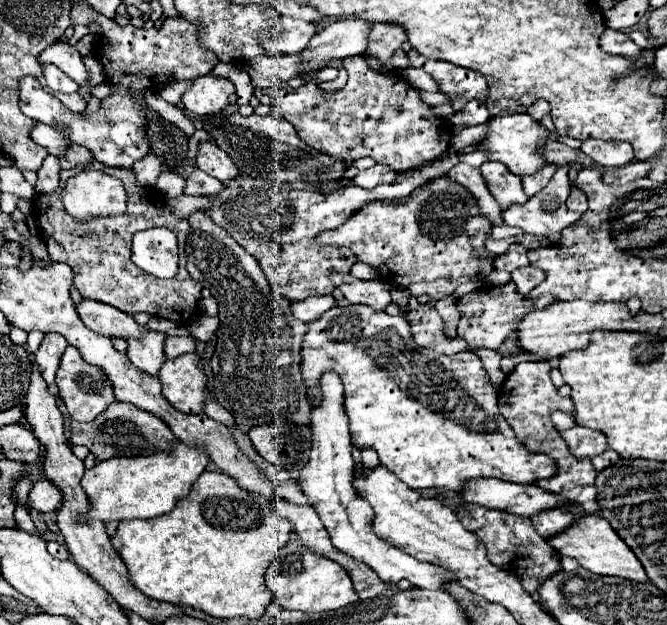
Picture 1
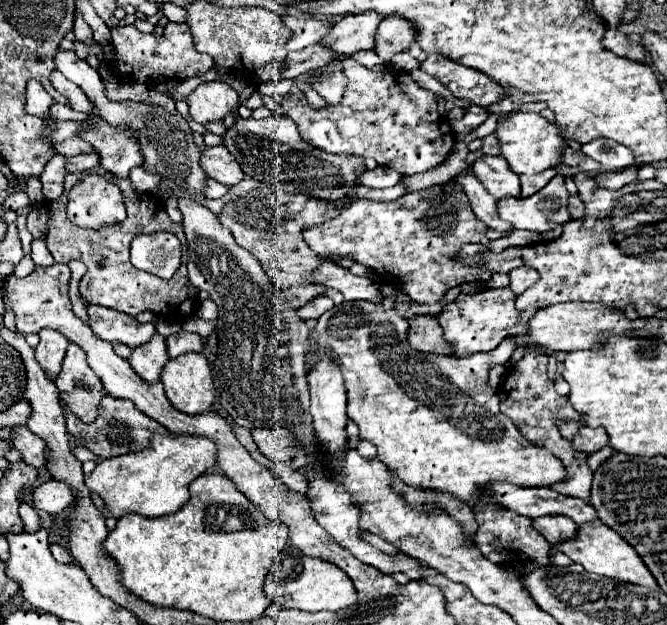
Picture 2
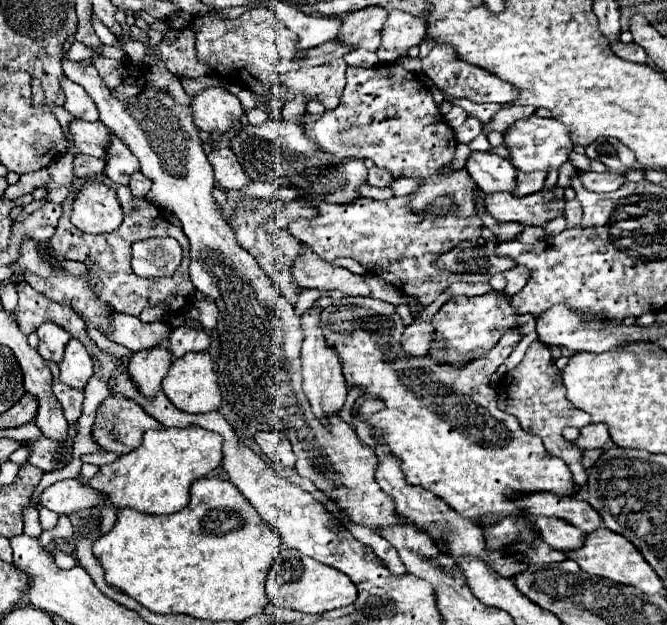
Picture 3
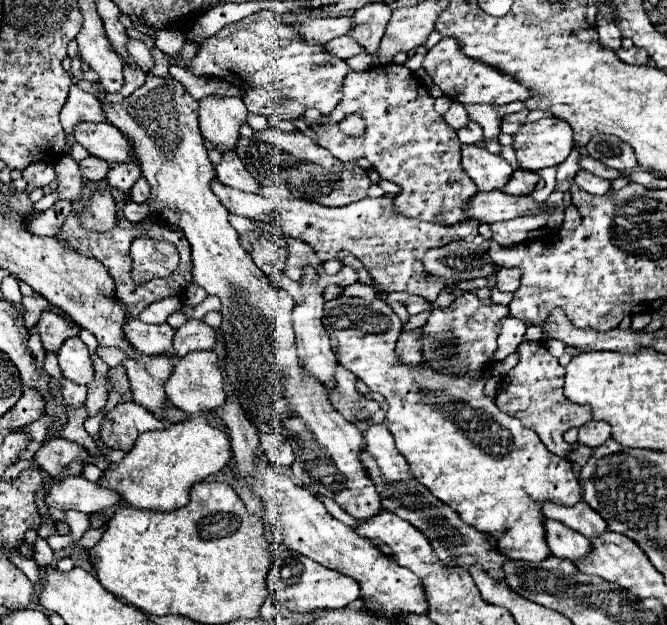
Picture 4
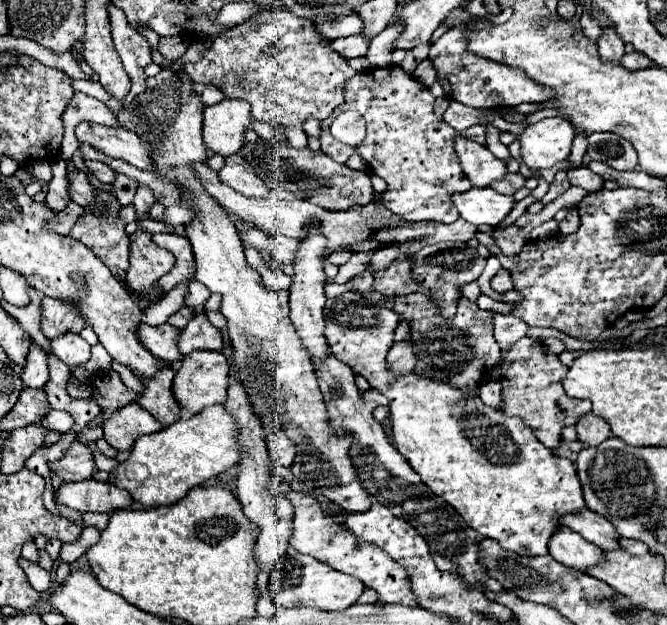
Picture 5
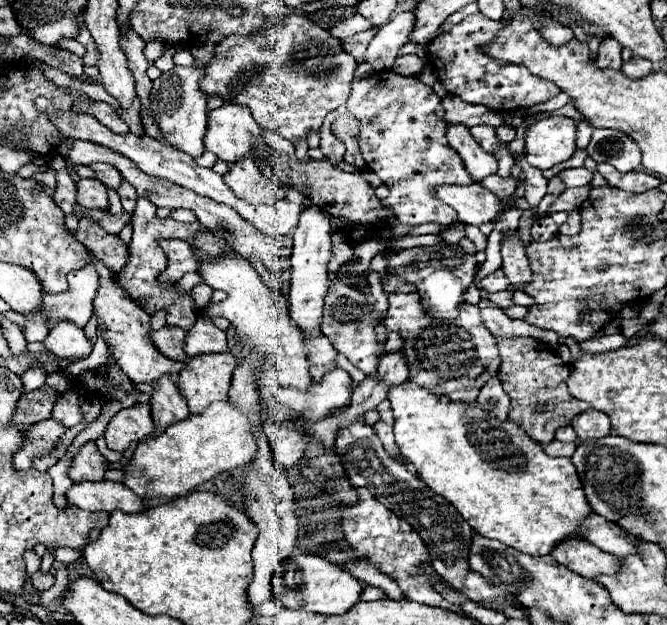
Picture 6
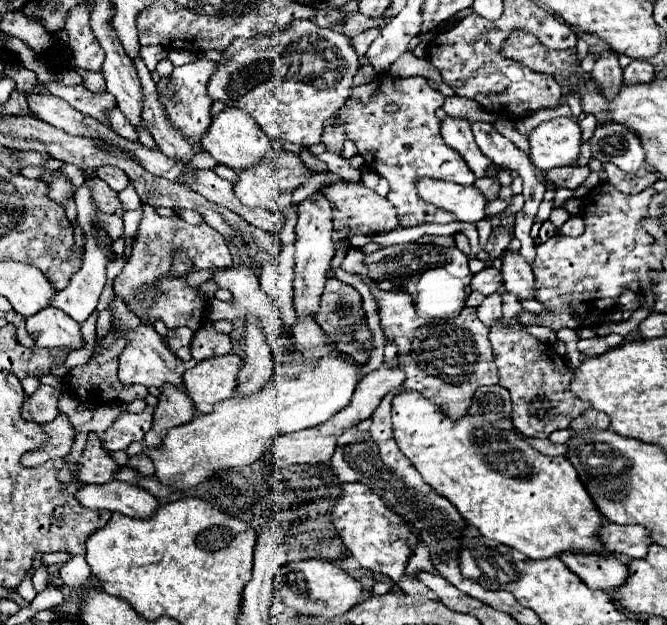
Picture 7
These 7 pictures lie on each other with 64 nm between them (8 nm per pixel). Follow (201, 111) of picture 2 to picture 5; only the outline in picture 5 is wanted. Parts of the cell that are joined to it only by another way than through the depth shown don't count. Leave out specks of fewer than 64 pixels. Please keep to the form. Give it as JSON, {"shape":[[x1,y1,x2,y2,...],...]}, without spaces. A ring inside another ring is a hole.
{"shape":[[226,98,218,104,204,106,202,114,202,136,206,148,222,156,240,152,240,146,244,144,244,132,252,128,248,102]]}

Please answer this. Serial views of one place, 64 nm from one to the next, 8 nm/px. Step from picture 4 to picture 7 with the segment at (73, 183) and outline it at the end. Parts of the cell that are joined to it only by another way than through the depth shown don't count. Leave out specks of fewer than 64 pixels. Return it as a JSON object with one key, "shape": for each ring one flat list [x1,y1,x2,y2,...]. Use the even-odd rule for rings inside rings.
{"shape":[[92,176,92,178,86,178,84,182,88,188,92,188,92,198,96,200,96,208,102,210,102,212,116,212,118,208,124,208,122,202,118,200,118,194,108,188,108,184,104,184,98,176]]}

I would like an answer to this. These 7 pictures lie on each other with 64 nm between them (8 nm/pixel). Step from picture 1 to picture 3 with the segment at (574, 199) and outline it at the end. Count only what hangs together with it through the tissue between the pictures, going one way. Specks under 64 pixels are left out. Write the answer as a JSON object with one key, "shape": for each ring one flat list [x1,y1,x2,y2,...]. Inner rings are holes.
{"shape":[[570,200,566,204,566,220,568,220,568,224,572,226,572,224,580,222,580,218,582,218,582,206,580,206,580,202,578,200]]}

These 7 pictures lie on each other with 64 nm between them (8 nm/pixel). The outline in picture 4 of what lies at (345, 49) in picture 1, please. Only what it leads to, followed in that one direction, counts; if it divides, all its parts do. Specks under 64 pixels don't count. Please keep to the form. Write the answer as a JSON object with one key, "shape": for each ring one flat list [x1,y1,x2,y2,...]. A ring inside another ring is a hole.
{"shape":[[380,2,366,4,364,8,356,10,352,16,350,38,360,42,366,48,366,52,374,54,380,46,380,40,384,36,390,14,392,14,392,10,388,4,380,4]]}

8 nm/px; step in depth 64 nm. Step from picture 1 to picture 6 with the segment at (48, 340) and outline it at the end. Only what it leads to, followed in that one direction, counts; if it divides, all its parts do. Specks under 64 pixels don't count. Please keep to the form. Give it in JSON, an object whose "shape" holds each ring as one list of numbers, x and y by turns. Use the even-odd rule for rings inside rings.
{"shape":[[92,264,68,274,70,288,62,294,44,294,42,306,48,314,48,328,60,320,68,320,84,328,92,316,92,302,98,288,98,274]]}

